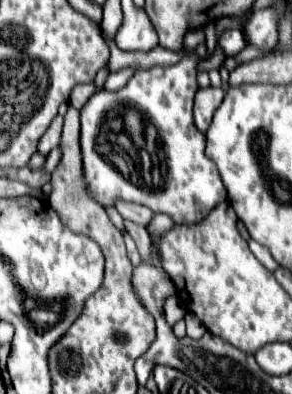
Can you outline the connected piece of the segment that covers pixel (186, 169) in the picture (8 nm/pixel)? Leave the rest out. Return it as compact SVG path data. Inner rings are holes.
M185 49L185 55L179 63L175 65L155 65L151 69L141 69L137 71L123 89L119 89L117 93L113 91L97 91L81 109L81 151L83 151L83 173L85 173L85 181L89 185L91 195L95 197L97 203L101 205L113 205L115 199L123 199L123 201L133 201L139 205L149 207L153 213L165 213L173 219L175 225L197 225L201 223L221 201L227 199L227 191L221 183L219 171L215 167L215 163L211 163L205 155L205 135L201 135L201 131L197 131L195 123L193 123L193 95L197 91L197 63L199 57L193 49ZM145 123L151 123L157 133L159 133L159 141L165 145L165 155L167 155L167 173L165 177L157 177L151 179L153 183L135 183L131 177L125 177L115 163L107 161L103 157L103 147L111 147L113 141L125 133L125 135L133 135L135 129L145 131Z

